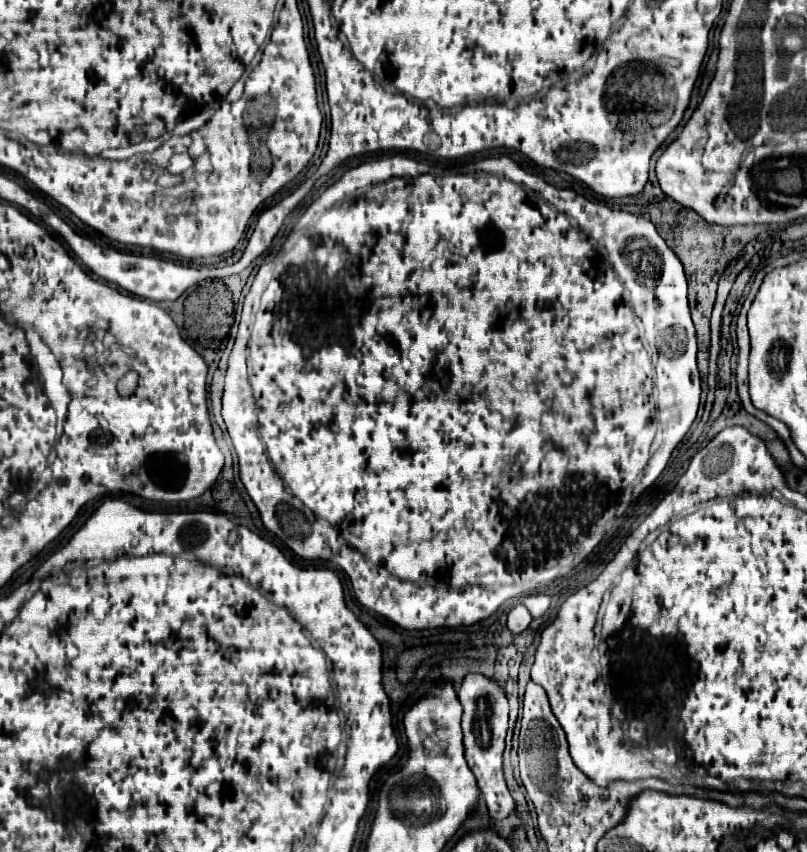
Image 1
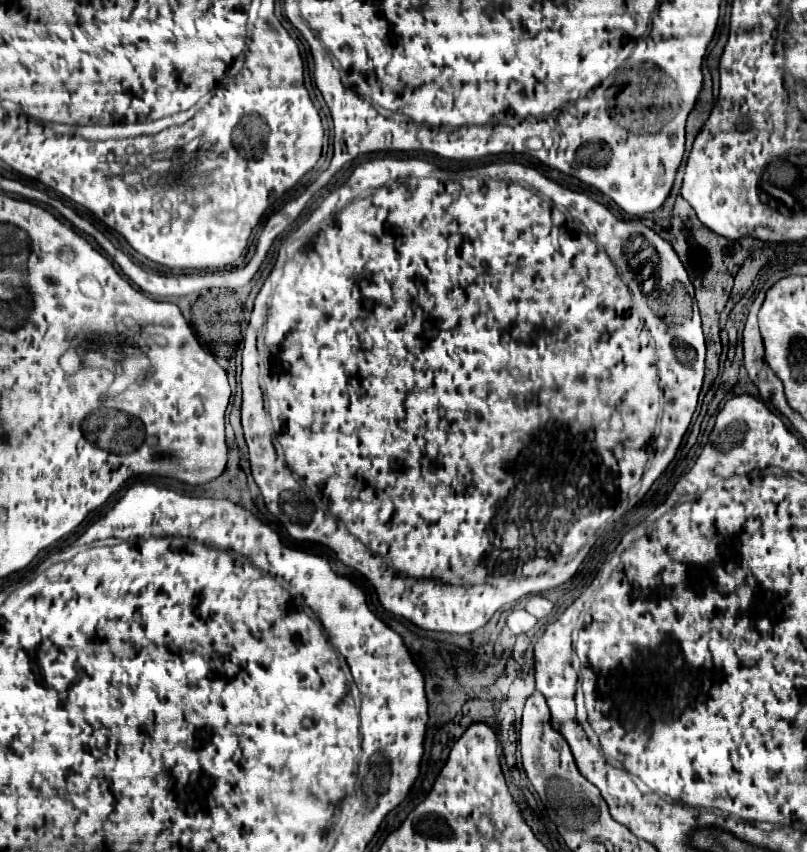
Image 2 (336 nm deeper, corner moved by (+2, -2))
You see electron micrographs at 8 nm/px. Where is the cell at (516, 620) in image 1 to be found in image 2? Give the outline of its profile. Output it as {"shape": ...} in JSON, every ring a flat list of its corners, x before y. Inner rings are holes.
{"shape":[[516,608,516,610,512,610,512,612,508,614,506,622,508,622,508,628,510,628,514,634,526,634,526,632,532,630,532,626,536,624,536,618,530,616,526,610]]}

